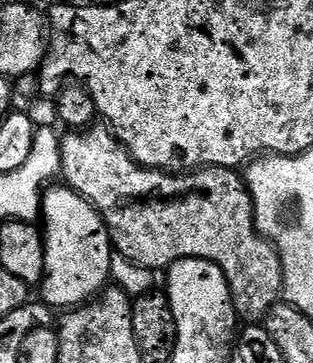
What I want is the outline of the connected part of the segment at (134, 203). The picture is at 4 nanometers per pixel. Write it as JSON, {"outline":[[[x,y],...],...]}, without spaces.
{"outline":[[[104,125],[72,131],[68,136],[65,134],[60,140],[60,167],[63,182],[77,191],[83,199],[90,201],[103,216],[104,223],[114,236],[114,247],[119,258],[128,259],[153,273],[163,272],[183,259],[205,259],[218,265],[218,269],[226,273],[237,316],[241,320],[248,319],[244,321],[263,320],[268,310],[281,302],[284,293],[284,266],[280,254],[257,231],[248,184],[235,170],[209,167],[181,175],[150,171],[136,163],[132,154]]]}

